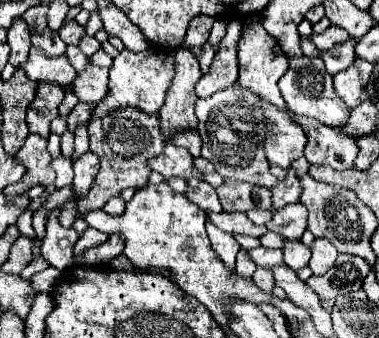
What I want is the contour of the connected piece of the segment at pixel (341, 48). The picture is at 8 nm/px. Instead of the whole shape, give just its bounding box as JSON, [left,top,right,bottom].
[322,39,358,75]

